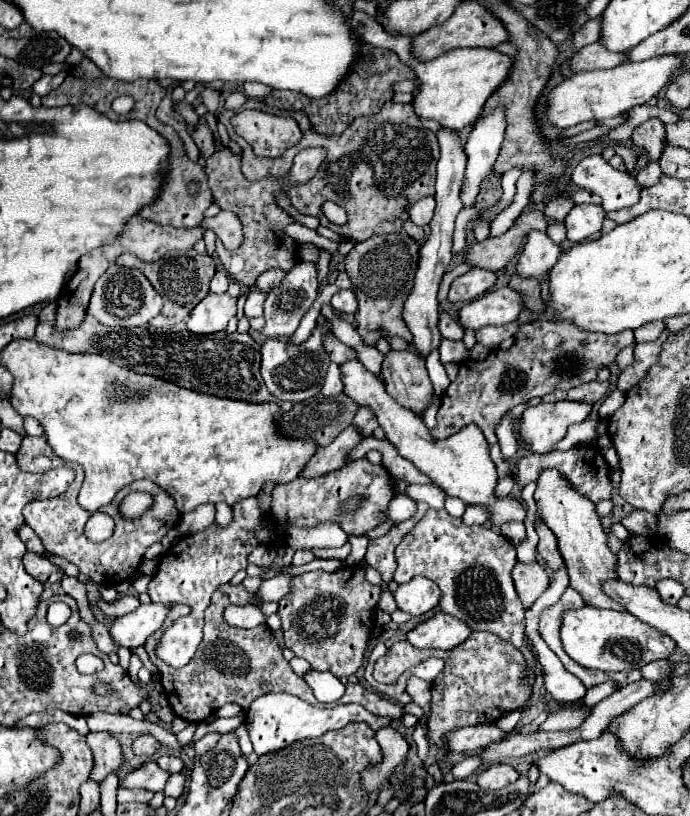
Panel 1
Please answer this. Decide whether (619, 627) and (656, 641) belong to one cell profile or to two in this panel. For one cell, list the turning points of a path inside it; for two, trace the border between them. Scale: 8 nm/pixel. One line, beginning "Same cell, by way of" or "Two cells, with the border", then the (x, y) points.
Same cell, by way of (639, 631)

